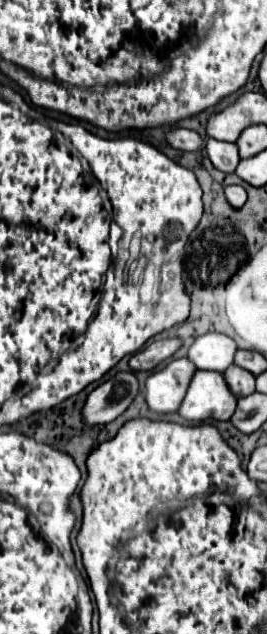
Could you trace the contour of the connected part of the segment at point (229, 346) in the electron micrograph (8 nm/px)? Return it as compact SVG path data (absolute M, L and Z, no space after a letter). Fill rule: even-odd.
M209 332L191 344L187 360L191 360L199 370L217 370L223 372L233 364L233 354L237 352L235 342L219 332Z

